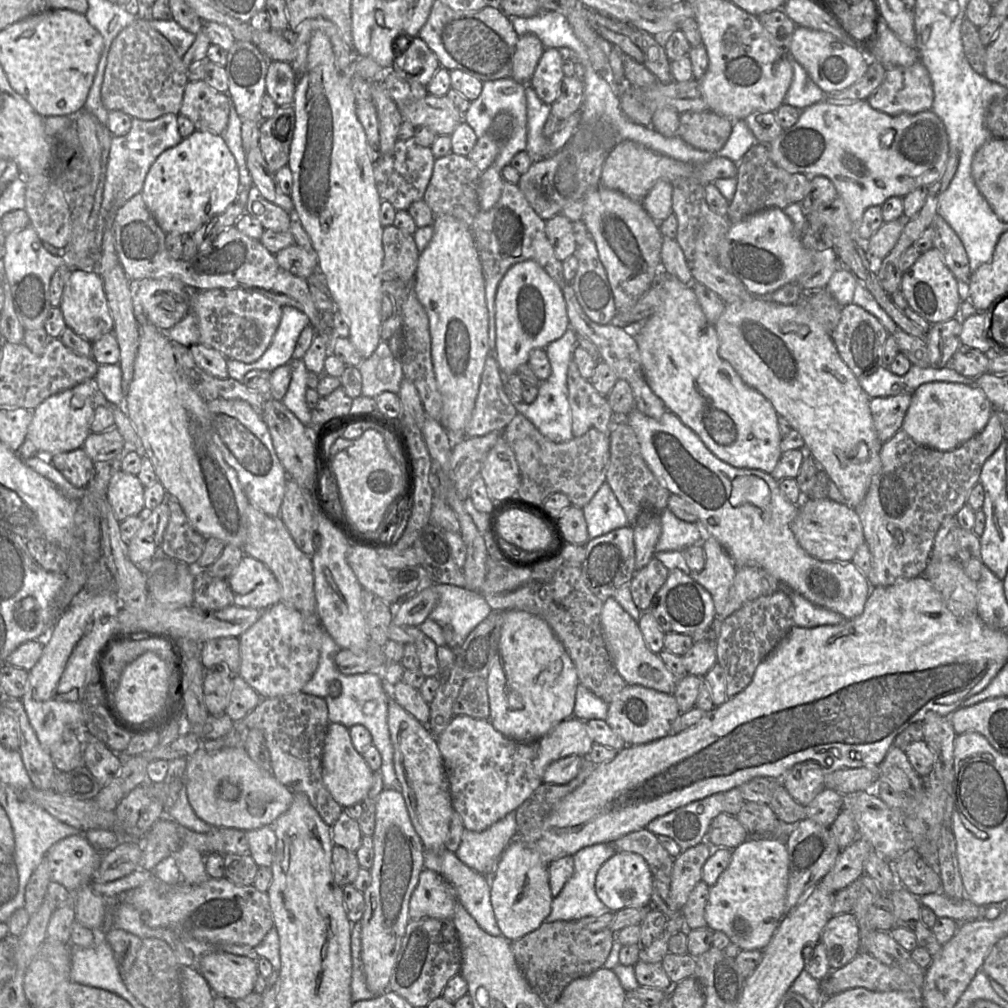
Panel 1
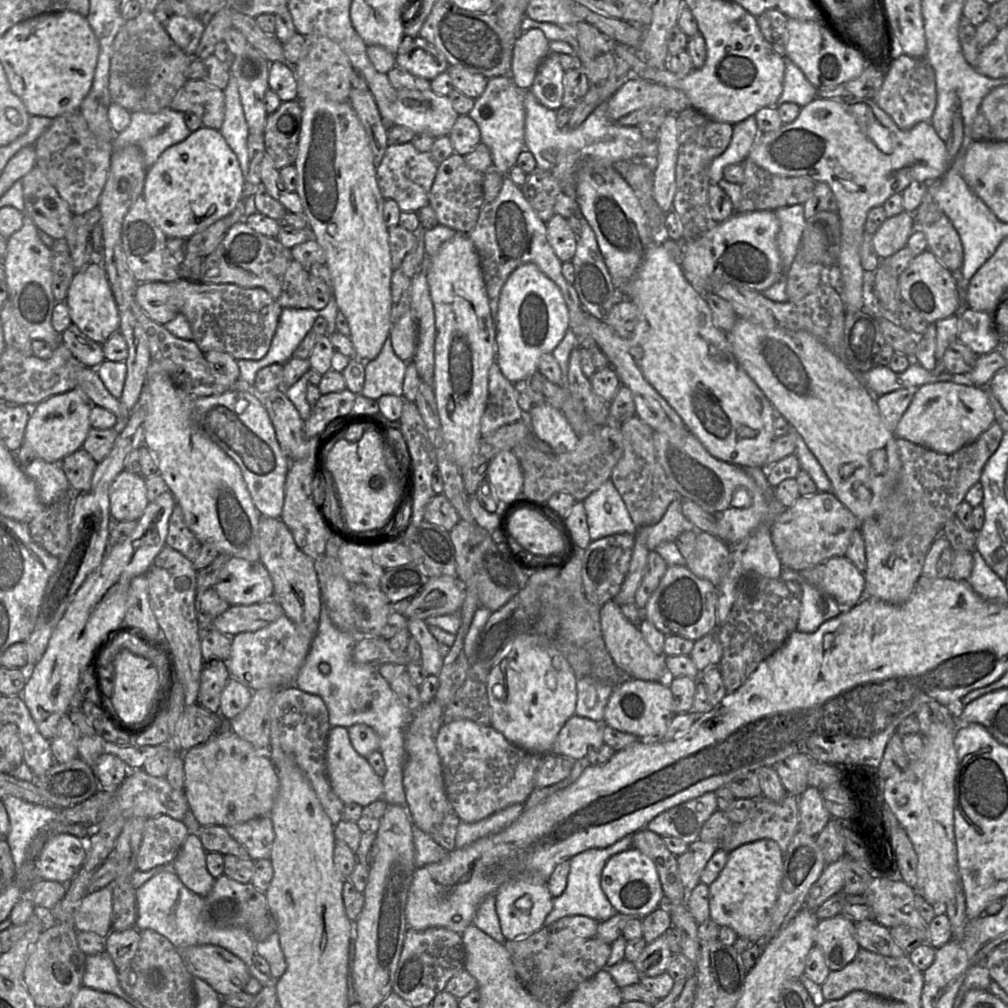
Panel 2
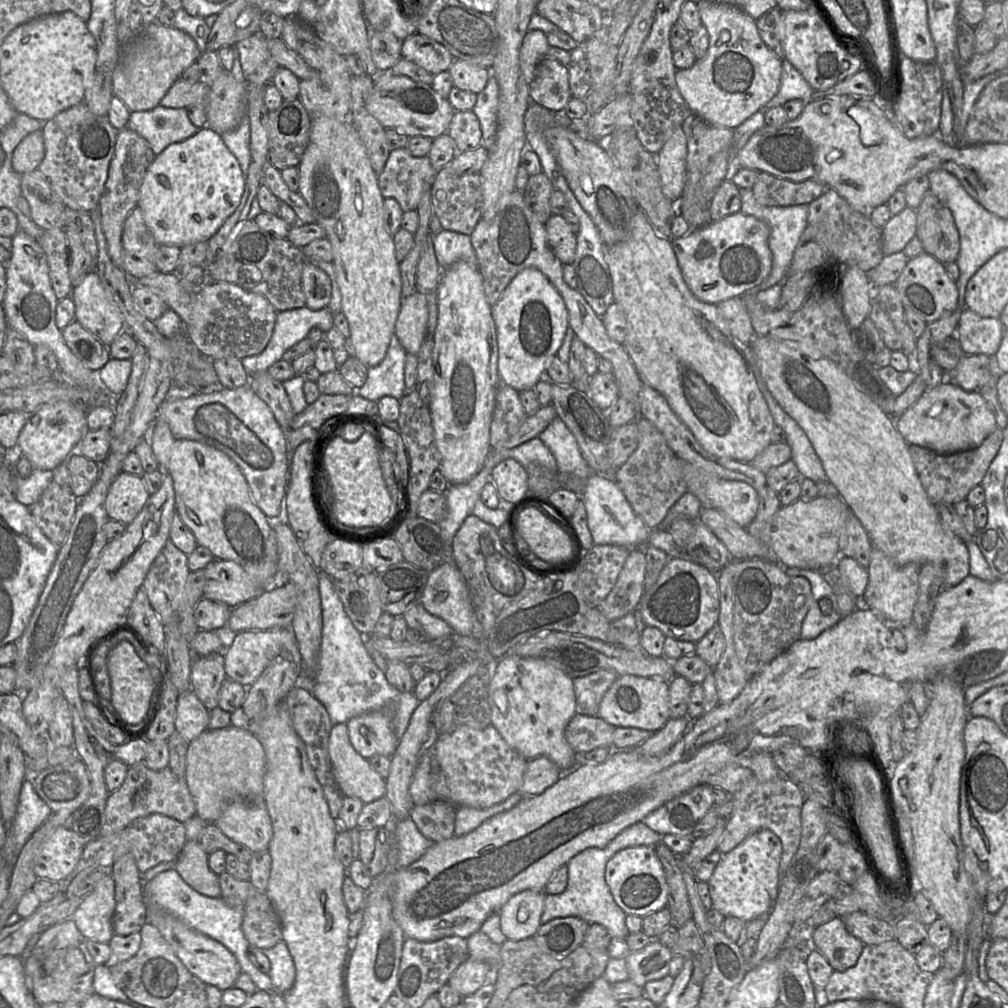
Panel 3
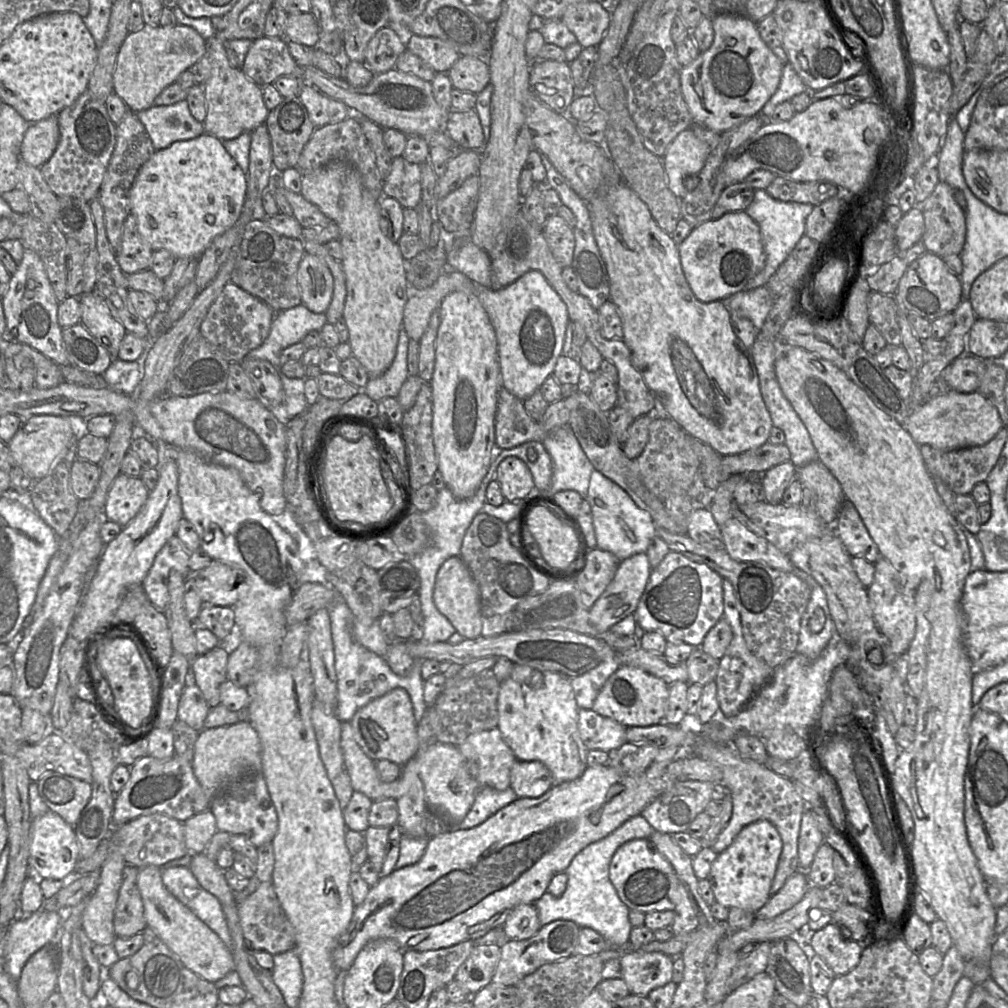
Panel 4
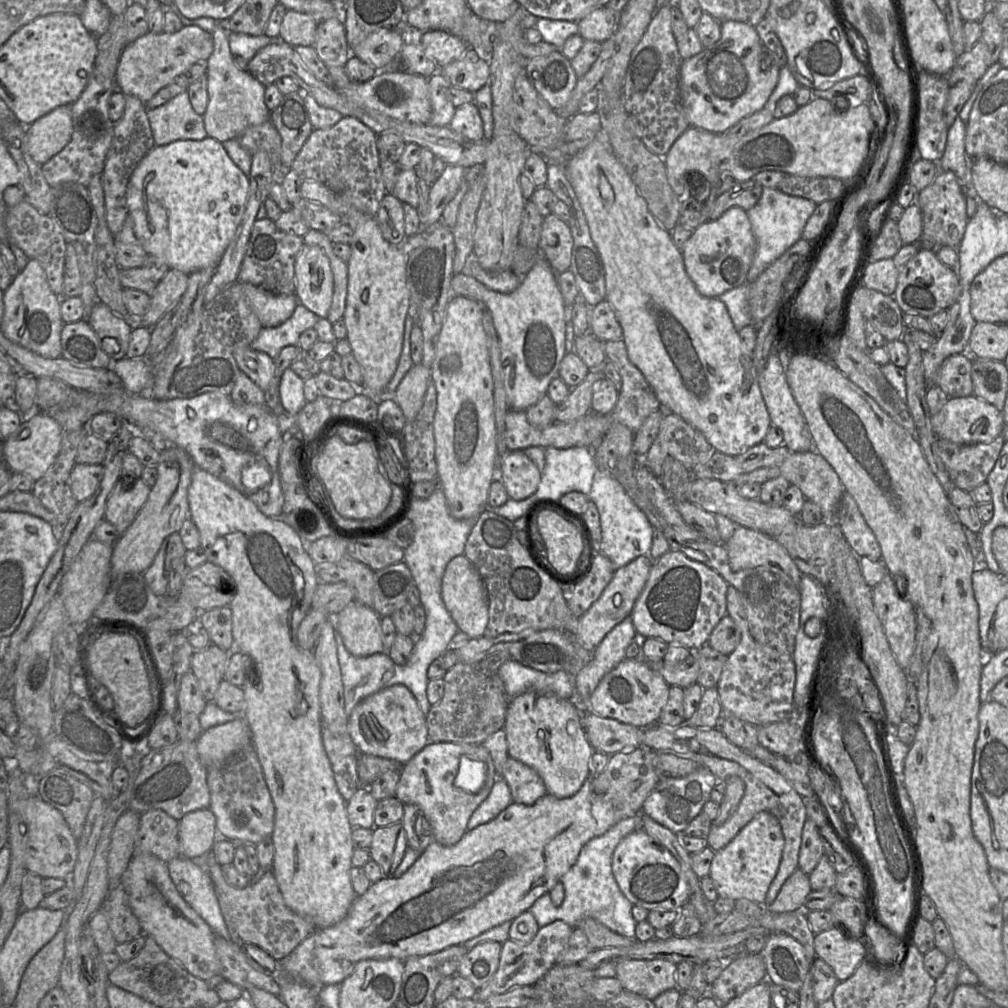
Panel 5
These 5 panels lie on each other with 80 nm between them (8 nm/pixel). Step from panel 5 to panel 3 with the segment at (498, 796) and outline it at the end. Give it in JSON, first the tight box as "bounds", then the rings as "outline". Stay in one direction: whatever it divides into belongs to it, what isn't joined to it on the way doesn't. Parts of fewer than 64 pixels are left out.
{"bounds":[454,792,523,837],"outline":[[[517,792],[503,802],[485,809],[458,806],[456,809],[454,836],[461,837],[468,834],[492,816],[508,811],[516,806],[523,797],[520,792]]]}

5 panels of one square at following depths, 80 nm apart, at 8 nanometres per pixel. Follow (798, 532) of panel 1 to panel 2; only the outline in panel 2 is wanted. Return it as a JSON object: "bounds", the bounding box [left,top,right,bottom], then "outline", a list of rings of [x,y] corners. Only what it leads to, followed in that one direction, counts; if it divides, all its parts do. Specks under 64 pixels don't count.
{"bounds":[771,492,859,571],"outline":[[[817,492],[812,496],[799,496],[774,520],[771,540],[783,568],[801,571],[833,557],[845,556],[852,532],[859,520],[832,492]]]}

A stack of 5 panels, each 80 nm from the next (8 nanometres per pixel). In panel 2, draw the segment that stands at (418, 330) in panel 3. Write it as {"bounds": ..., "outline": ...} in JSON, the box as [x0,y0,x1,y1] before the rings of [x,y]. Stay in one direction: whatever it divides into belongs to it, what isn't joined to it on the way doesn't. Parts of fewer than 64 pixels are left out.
{"bounds":[389,309,417,362],"outline":[[[410,309],[395,323],[389,335],[395,354],[404,362],[410,362],[416,352],[417,318]]]}

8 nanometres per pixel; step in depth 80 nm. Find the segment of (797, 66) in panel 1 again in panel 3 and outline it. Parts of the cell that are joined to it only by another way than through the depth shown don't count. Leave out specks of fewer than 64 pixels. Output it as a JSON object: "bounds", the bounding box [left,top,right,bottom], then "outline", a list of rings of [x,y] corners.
{"bounds":[761,60,814,110],"outline":[[[782,60],[781,84],[776,95],[761,110],[783,106],[785,102],[792,99],[801,99],[804,102],[812,100],[814,90],[805,80],[802,74],[791,64],[790,61]]]}

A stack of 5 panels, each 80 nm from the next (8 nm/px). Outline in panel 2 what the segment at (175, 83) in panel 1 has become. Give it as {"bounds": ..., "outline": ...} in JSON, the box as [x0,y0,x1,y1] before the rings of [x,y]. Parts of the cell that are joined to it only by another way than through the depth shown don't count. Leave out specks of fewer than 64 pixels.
{"bounds":[109,12,192,113],"outline":[[[143,12],[120,28],[114,43],[110,61],[109,93],[112,102],[129,112],[158,113],[169,108],[176,93],[188,81],[187,71],[192,57],[186,55],[170,38],[164,26],[153,13]]]}

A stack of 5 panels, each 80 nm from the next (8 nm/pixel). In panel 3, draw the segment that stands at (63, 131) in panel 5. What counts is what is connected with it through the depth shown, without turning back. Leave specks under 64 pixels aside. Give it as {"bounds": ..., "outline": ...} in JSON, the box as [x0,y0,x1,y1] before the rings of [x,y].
{"bounds":[12,129,45,175],"outline":[[[42,129],[25,136],[12,155],[12,167],[20,175],[39,167],[45,156]]]}

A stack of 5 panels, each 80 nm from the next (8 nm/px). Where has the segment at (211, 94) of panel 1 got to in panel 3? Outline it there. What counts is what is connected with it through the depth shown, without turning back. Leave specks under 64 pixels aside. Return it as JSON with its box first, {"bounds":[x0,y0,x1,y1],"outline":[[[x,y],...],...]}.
{"bounds":[160,79,210,108],"outline":[[[178,79],[172,84],[160,101],[160,106],[167,108],[188,108],[193,105],[207,107],[210,87],[197,81],[188,82]]]}

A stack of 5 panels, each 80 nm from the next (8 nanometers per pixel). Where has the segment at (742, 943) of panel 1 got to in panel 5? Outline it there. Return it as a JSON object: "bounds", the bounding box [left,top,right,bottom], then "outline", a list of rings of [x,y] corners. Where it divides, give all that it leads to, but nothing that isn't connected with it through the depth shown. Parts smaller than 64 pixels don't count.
{"bounds":[709,811,784,906],"outline":[[[767,811],[757,813],[722,849],[715,852],[709,877],[719,897],[748,899],[763,906],[782,856],[784,837],[778,819]]]}

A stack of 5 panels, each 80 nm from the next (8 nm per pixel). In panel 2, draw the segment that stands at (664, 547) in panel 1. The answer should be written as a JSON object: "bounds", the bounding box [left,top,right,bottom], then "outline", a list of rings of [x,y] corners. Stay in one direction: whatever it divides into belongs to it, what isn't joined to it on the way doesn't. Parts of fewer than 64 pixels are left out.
{"bounds":[640,498,697,551],"outline":[[[677,498],[675,499],[667,508],[662,519],[652,526],[640,527],[640,534],[645,534],[645,542],[649,551],[654,551],[655,548],[665,541],[675,541],[676,538],[686,531],[697,530],[696,526],[690,522],[682,513],[682,499],[687,498]]]}

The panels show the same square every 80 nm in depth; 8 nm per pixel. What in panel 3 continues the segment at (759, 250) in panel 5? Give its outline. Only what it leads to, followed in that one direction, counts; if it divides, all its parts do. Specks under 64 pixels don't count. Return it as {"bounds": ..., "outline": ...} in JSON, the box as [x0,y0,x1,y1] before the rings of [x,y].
{"bounds":[740,188,808,293],"outline":[[[740,188],[741,208],[740,211],[747,215],[755,216],[765,222],[769,229],[770,235],[768,239],[769,248],[772,253],[772,268],[768,277],[763,280],[758,286],[747,292],[758,293],[778,283],[783,283],[787,276],[790,263],[796,245],[808,225],[808,204],[799,204],[792,206],[762,206],[755,200],[751,188]]]}

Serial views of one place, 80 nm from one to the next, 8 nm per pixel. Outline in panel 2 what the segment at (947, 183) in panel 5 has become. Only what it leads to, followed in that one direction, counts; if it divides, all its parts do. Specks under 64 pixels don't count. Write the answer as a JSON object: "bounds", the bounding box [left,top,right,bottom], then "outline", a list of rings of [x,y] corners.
{"bounds":[914,198,964,272],"outline":[[[924,198],[914,212],[914,221],[927,239],[927,250],[951,272],[961,269],[964,254],[960,236],[933,199]]]}

